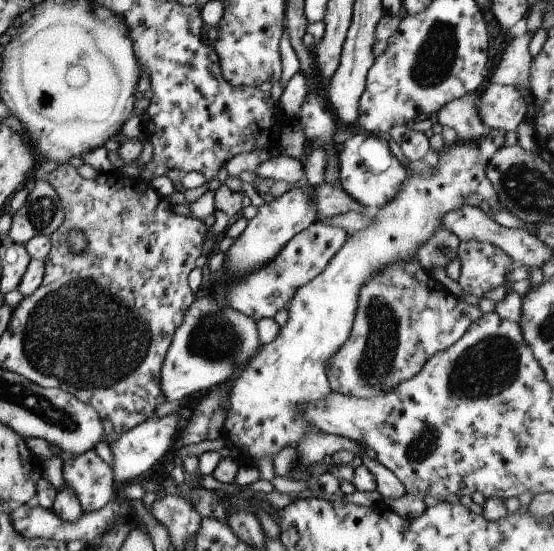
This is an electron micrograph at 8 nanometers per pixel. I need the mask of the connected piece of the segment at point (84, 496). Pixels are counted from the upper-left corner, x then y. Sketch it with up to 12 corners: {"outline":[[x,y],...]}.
{"outline":[[94,449],[63,461],[82,512],[113,497],[112,470]]}

